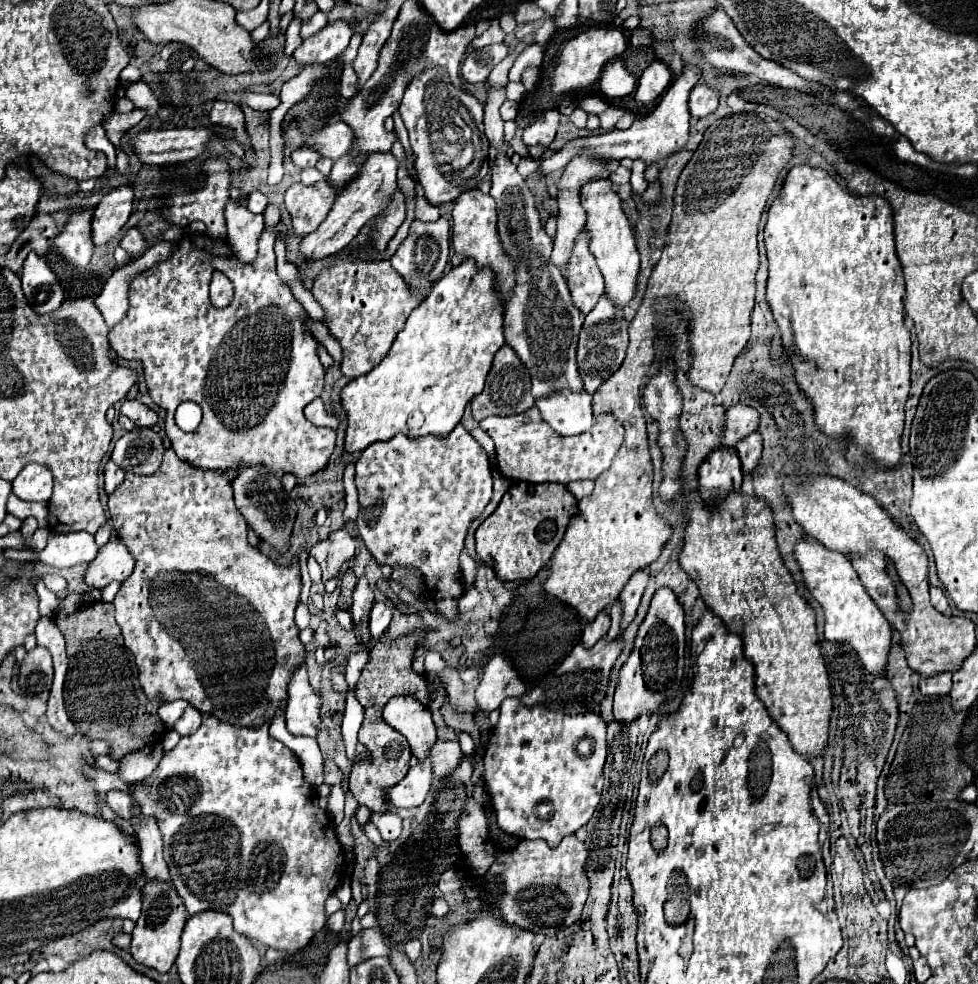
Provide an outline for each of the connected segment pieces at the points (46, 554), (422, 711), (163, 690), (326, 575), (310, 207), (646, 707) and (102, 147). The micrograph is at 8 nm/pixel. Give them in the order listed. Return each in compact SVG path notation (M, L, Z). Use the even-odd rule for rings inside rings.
M86 531L78 533L50 533L48 545L38 553L42 563L52 565L54 569L74 567L80 563L90 563L98 555L98 545L94 535Z
M392 697L382 713L382 719L402 733L416 759L424 759L426 751L436 743L436 725L428 707L424 707L416 697Z
M172 449L164 451L164 461L152 475L136 475L126 473L124 481L116 487L114 495L108 499L108 511L112 519L112 527L116 529L116 535L124 539L126 547L136 559L134 573L122 583L122 589L114 597L114 609L116 609L116 623L122 629L126 647L134 653L136 665L140 671L140 683L142 689L146 689L146 695L162 695L164 701L174 699L186 699L194 707L204 707L204 713L214 715L226 723L234 725L246 725L246 727L260 727L266 719L272 719L276 715L276 709L280 705L288 703L288 681L296 667L306 665L308 651L298 639L298 629L294 625L294 611L300 601L300 569L298 565L286 565L280 567L272 559L264 557L256 547L250 547L246 541L248 525L240 511L234 505L232 499L232 481L236 477L238 467L230 467L226 471L212 471L212 469L200 469L186 461L182 461Z
M340 527L338 531L322 539L316 547L312 547L310 555L322 567L322 581L328 581L340 575L342 565L354 557L354 551L356 551L356 543L352 535L344 527Z
M320 181L312 187L296 183L286 191L284 201L292 215L294 233L304 237L318 229L322 219L326 219L334 203L334 193L326 181Z
M660 587L650 609L636 633L634 647L618 673L616 693L614 693L614 717L622 723L632 723L640 713L656 713L664 699L674 699L672 693L680 691L684 679L684 609L674 591Z
M94 125L88 133L86 133L86 147L92 151L102 151L108 157L108 167L116 165L116 147L106 139L104 127L102 125Z

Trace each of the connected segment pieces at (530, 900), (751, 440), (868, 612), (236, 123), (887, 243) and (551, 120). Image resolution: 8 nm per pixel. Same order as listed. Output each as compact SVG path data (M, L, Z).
M468 785L468 799L458 819L458 847L464 853L466 867L472 875L492 879L500 877L504 885L504 897L498 907L506 923L520 929L554 937L562 929L574 925L588 897L590 881L586 877L588 847L576 839L576 835L564 837L556 849L550 849L542 839L520 841L518 849L504 851L493 843L488 835L488 823L484 809L472 797L474 785Z
M758 431L750 433L742 441L738 441L736 451L738 451L738 457L742 461L742 471L750 473L758 465L758 459L762 455L762 435Z
M804 539L804 541L796 543L796 561L802 567L802 577L804 577L808 591L824 607L826 639L850 643L856 649L856 653L860 655L868 673L886 677L888 653L890 653L890 645L892 645L890 629L888 629L890 623L884 619L882 611L876 607L876 603L866 593L858 573L852 569L852 563L846 559L846 555L842 555L838 551L830 551L818 541Z
M214 101L212 109L208 111L208 119L214 125L224 125L234 131L234 139L246 147L252 147L252 141L246 133L246 119L242 113L242 107L238 103L230 101Z
M796 165L788 171L780 195L772 201L768 209L768 221L764 227L764 243L770 261L768 275L768 303L782 331L782 345L790 355L790 363L796 369L796 379L808 399L814 403L816 423L818 427L832 437L850 435L852 441L848 445L848 461L854 465L862 465L866 457L872 457L876 463L884 467L894 467L900 461L900 435L904 429L904 403L910 391L910 331L904 327L904 275L902 265L894 247L894 215L892 207L884 197L878 195L852 195L842 183L832 179L824 169L812 165Z
M556 109L544 111L544 121L536 121L536 123L532 123L524 129L524 135L522 135L524 145L528 145L528 147L532 147L532 145L548 147L556 137L558 121L560 121L560 113Z

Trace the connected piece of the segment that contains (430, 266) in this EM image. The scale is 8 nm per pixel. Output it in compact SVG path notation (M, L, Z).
M438 219L434 223L422 223L422 221L412 221L408 237L404 239L404 243L398 247L398 251L394 253L394 257L390 259L392 267L404 277L404 281L410 285L410 289L422 291L428 289L432 283L436 283L448 263L450 257L450 241L448 241L448 231L450 231L450 223L446 219Z

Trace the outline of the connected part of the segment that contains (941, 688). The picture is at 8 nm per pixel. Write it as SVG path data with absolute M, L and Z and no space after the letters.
M940 673L934 677L922 677L920 679L920 693L930 695L930 697L942 697L948 695L952 687L952 675L950 673Z

